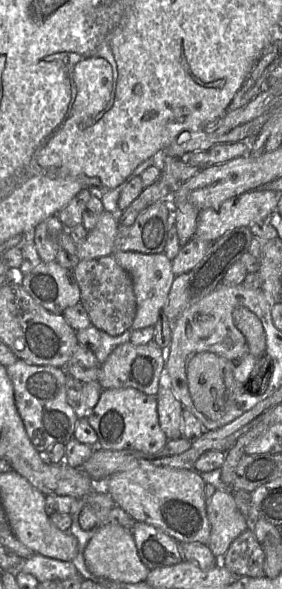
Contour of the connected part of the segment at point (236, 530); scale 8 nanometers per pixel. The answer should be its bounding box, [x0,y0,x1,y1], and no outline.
[207,489,247,561]

